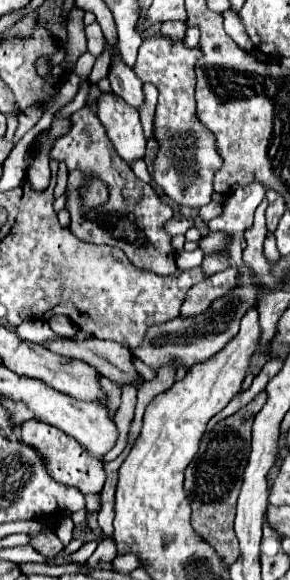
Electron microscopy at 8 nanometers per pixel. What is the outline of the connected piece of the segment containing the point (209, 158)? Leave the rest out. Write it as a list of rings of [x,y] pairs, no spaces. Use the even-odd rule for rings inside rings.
[[[155,33],[143,39],[133,69],[143,83],[149,81],[159,89],[153,121],[153,135],[159,151],[153,161],[153,181],[177,205],[187,207],[203,207],[211,201],[215,171],[223,167],[223,159],[217,153],[215,135],[211,135],[211,131],[197,117],[195,65],[201,57],[203,51],[199,45],[187,47],[183,41],[173,41],[161,33]]]

